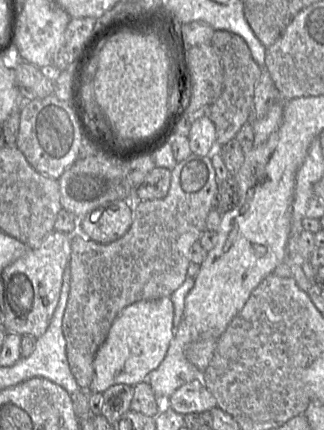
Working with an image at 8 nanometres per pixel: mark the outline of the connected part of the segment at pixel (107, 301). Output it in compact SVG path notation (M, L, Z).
M191 153L186 159L177 162L176 166L171 170L171 181L170 187L167 195L161 199L153 199L146 201L133 201L133 222L129 231L118 240L101 244L93 240L86 238L83 234L76 232L71 236L71 283L70 283L70 293L68 298L67 307L62 321L63 334L66 339L66 351L69 366L73 376L75 377L80 389L88 391L91 382L94 378L94 358L105 342L109 330L118 314L127 306L144 300L155 300L162 297L170 297L174 291L176 291L186 280L187 270L189 268L191 261L191 248L192 245L198 241L201 235L206 231L206 219L210 211L215 208L215 200L217 196L219 183L216 178L215 170L211 162L210 156L199 156Z

